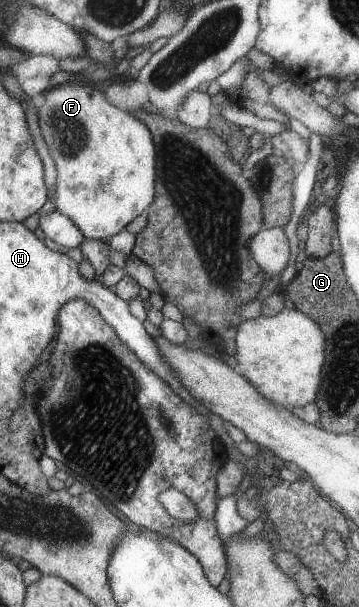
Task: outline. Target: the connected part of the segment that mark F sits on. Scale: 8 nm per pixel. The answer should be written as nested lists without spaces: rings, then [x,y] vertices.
[[[70,82],[61,84],[57,89],[48,89],[47,94],[40,98],[38,111],[38,124],[42,130],[42,136],[47,143],[48,150],[55,162],[57,169],[56,179],[56,209],[64,216],[69,217],[75,225],[81,230],[84,238],[88,240],[106,240],[112,235],[121,232],[128,223],[131,223],[137,215],[141,215],[143,211],[149,209],[151,203],[157,195],[157,186],[155,185],[155,164],[156,164],[156,149],[157,145],[154,143],[153,133],[150,128],[143,123],[138,116],[132,113],[121,110],[119,107],[107,102],[103,92],[99,89],[93,89],[93,85],[87,83]]]

